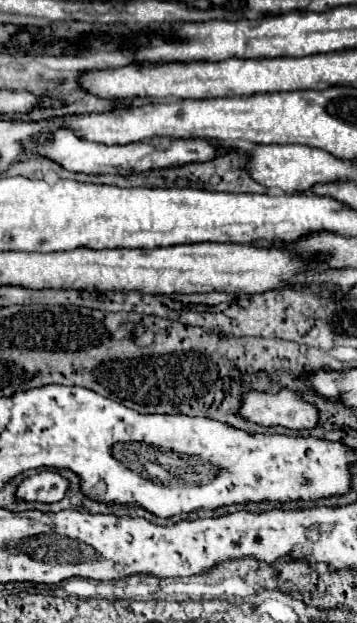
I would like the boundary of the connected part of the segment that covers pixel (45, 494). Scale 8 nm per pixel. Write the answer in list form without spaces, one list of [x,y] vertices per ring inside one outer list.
[[[52,470],[38,472],[26,480],[22,480],[16,488],[16,500],[18,502],[60,502],[64,498],[64,492],[68,488],[68,482]]]

